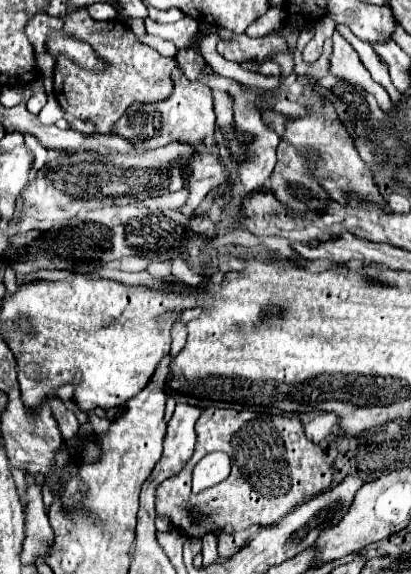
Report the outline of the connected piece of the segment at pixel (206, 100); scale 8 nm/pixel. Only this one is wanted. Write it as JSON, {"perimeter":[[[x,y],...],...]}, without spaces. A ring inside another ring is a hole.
{"perimeter":[[[173,73],[173,81],[175,81],[175,91],[167,101],[155,105],[133,105],[131,109],[127,109],[127,115],[119,119],[119,125],[115,125],[115,135],[131,139],[139,149],[155,149],[175,141],[189,145],[197,143],[203,145],[207,137],[215,139],[217,117],[211,89],[187,81],[187,77],[183,77],[181,73]]]}

